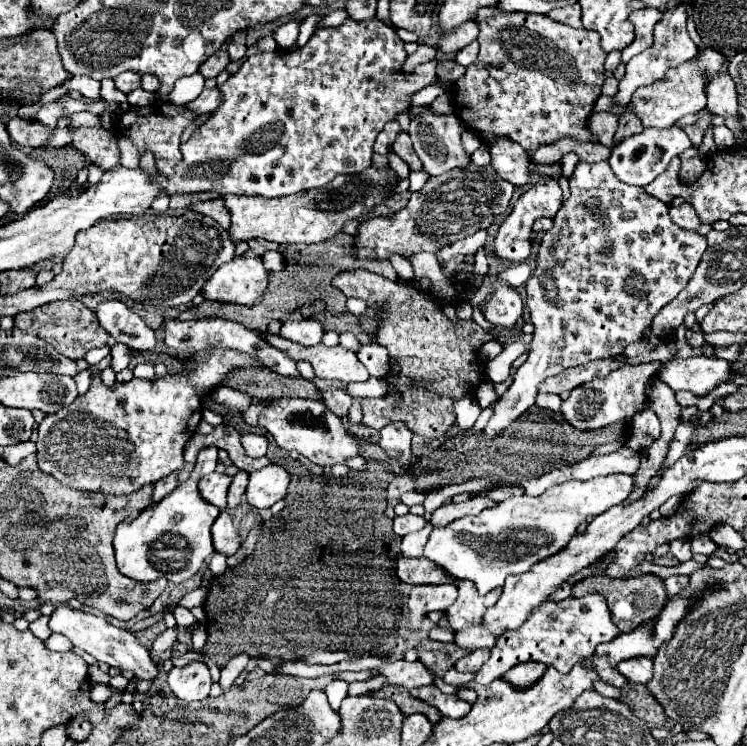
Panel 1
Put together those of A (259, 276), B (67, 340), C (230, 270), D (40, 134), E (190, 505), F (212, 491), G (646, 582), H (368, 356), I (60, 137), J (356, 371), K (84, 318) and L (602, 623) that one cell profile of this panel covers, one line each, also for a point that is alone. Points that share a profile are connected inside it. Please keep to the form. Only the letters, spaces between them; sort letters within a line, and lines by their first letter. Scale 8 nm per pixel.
A C
B K
D
E
F
G
H
I
J
L

